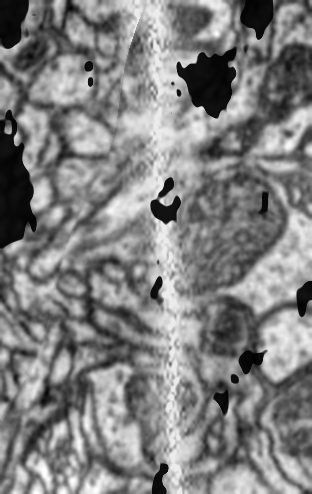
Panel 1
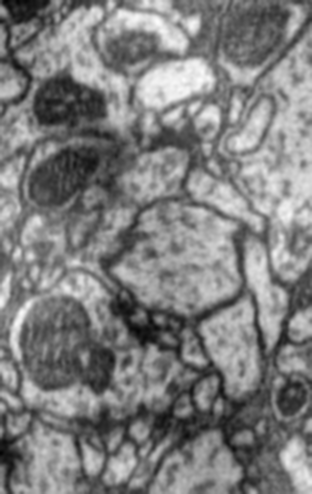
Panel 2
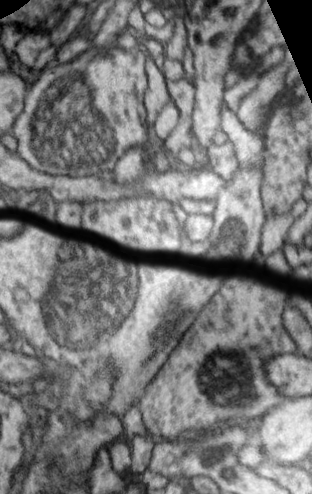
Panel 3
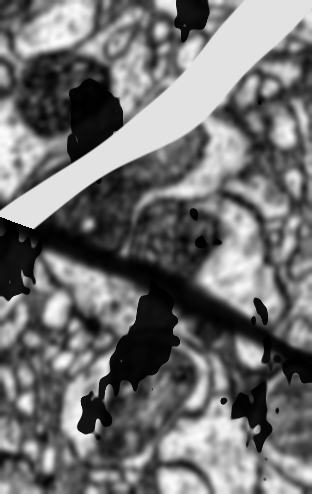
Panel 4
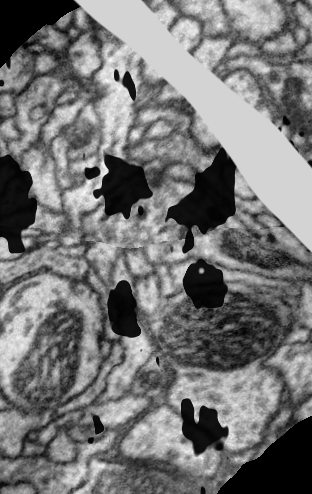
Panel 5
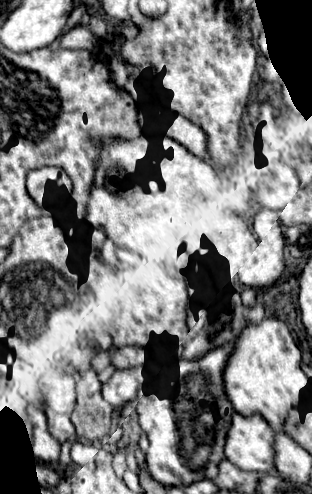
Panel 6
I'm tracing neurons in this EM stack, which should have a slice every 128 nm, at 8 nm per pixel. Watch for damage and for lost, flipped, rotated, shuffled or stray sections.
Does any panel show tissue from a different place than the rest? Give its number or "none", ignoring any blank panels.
none

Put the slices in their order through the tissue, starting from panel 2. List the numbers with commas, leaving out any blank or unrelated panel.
2, 6, 4, 3, 1, 5

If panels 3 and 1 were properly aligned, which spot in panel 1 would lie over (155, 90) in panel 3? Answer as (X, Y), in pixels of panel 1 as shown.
(71, 423)

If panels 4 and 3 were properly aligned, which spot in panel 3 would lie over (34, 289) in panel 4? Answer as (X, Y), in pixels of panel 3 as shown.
(221, 178)

